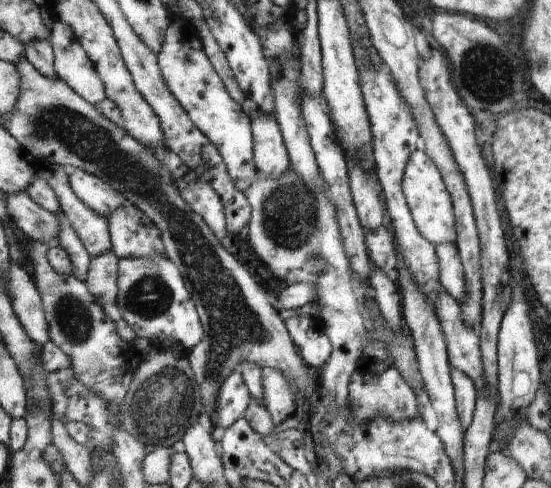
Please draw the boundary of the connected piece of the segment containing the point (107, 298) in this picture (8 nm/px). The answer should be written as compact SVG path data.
M112 251L95 256L91 259L91 265L84 278L84 282L90 294L94 295L98 304L102 307L104 314L110 317L110 320L113 320L120 338L125 343L132 345L136 337L135 332L122 318L115 303L117 299L118 261L119 258Z

